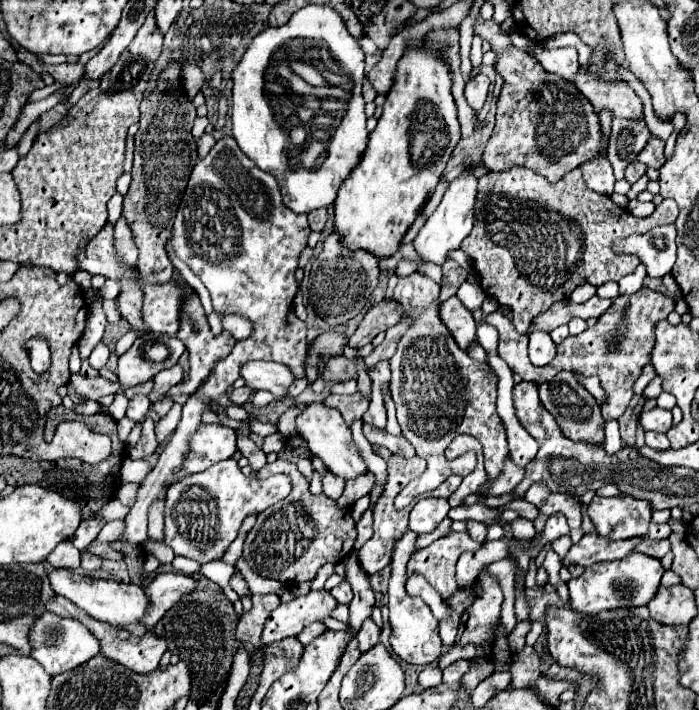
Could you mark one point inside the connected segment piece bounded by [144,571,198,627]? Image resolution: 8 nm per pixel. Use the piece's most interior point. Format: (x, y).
(167, 588)

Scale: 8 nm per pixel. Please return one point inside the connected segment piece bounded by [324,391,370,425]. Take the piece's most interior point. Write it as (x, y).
(352, 407)

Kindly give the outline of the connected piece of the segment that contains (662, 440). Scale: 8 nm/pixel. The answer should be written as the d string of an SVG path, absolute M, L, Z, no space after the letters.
M656 431L646 433L646 445L652 447L652 449L658 449L658 451L664 451L664 449L670 447L668 437L664 433L656 433Z

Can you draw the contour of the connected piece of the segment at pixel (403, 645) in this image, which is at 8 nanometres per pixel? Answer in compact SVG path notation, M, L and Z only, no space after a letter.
M408 531L406 535L402 535L400 543L396 543L396 551L392 553L392 563L390 563L392 577L390 577L390 587L388 587L388 595L390 595L388 607L390 607L390 625L392 625L390 643L392 643L392 649L400 655L400 659L412 665L426 667L442 655L442 639L438 635L438 621L432 617L430 607L420 597L410 597L404 589L406 563L410 555L416 551L416 541L418 541L418 535L414 531Z

